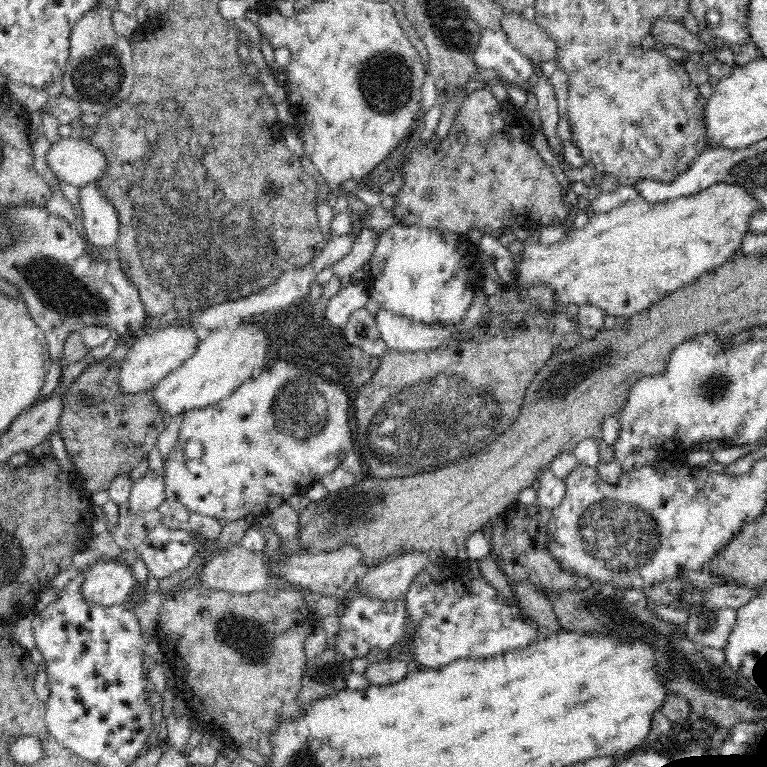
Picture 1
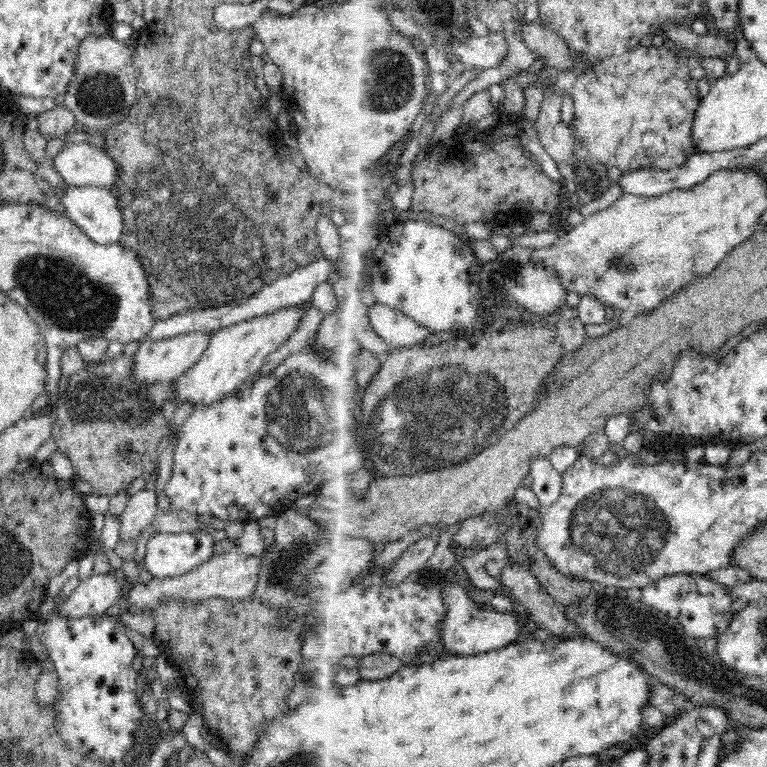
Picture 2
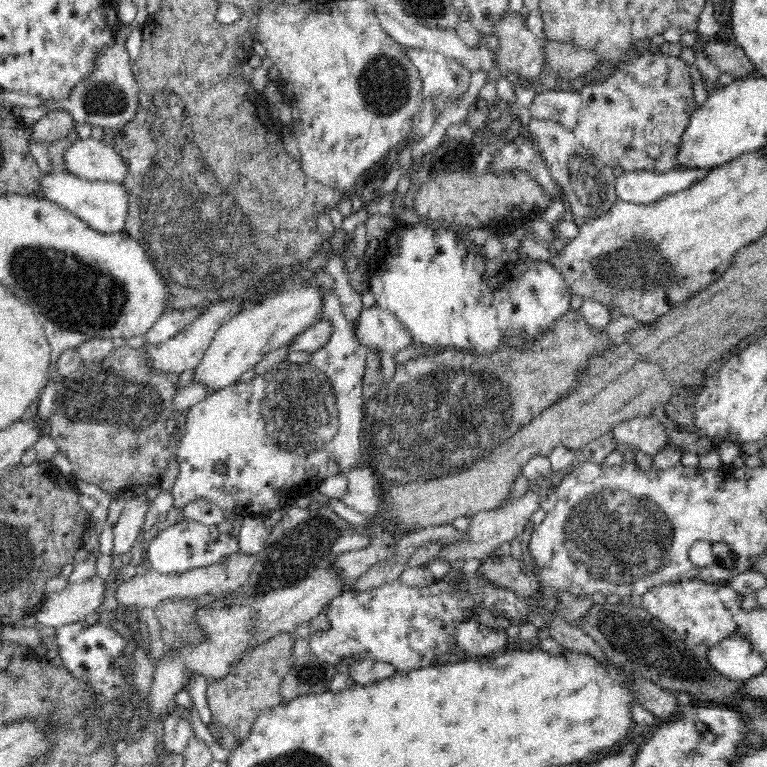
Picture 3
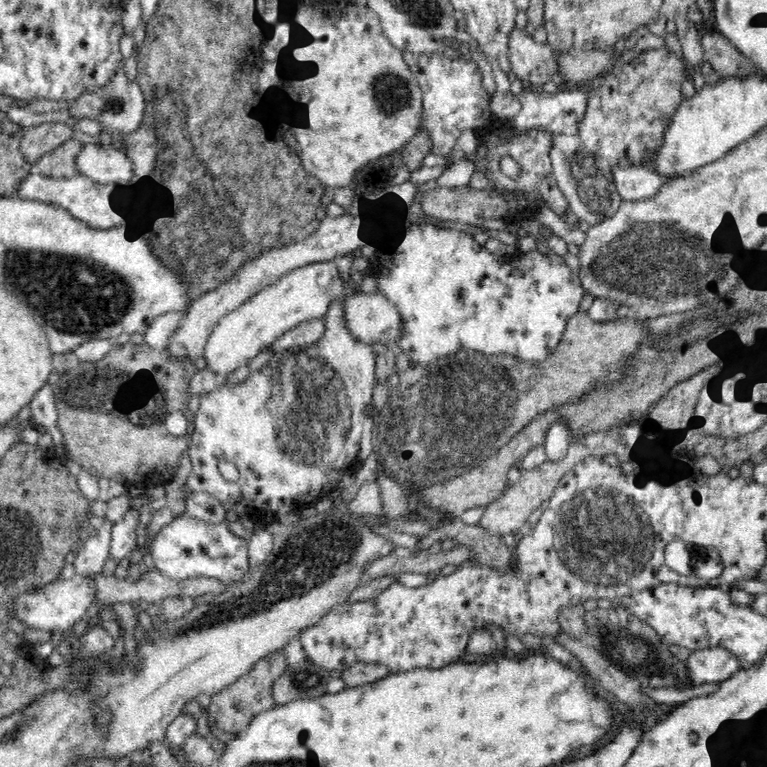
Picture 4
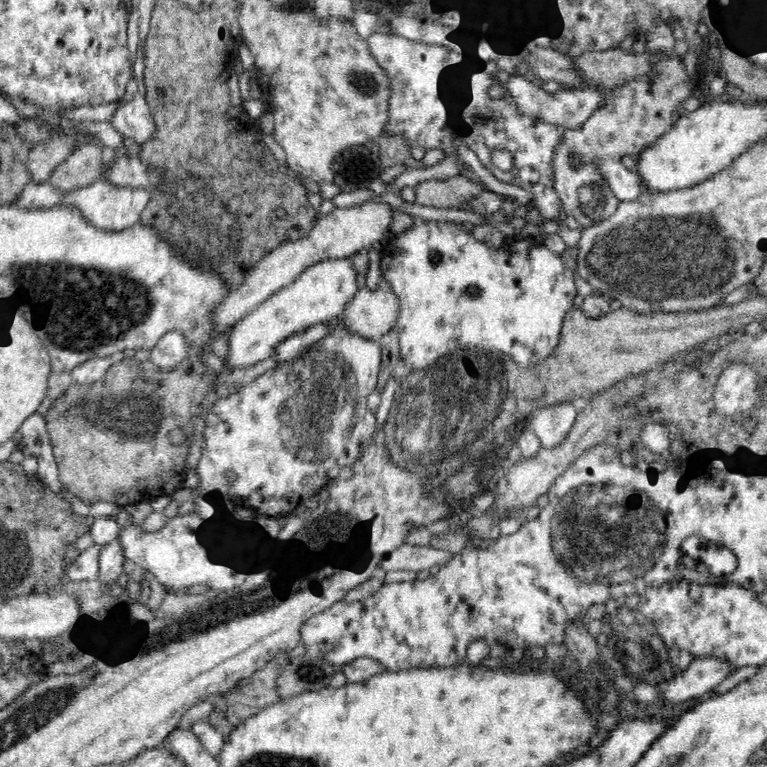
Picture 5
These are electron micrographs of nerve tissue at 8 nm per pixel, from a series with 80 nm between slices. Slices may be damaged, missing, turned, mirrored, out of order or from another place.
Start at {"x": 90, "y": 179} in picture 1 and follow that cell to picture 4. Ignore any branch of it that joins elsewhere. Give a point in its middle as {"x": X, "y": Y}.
{"x": 107, "y": 165}

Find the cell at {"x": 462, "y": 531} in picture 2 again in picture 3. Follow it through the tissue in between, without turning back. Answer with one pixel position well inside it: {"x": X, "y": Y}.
{"x": 488, "y": 530}

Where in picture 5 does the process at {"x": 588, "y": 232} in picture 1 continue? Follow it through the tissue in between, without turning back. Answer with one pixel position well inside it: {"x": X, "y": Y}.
{"x": 683, "y": 250}

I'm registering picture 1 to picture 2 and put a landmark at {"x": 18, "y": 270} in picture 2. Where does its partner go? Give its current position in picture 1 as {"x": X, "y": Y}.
{"x": 18, "y": 265}

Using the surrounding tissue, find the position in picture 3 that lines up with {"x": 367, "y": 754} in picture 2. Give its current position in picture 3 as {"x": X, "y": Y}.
{"x": 367, "y": 759}

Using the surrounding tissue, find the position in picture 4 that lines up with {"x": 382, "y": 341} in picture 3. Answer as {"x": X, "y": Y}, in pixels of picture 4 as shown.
{"x": 387, "y": 333}

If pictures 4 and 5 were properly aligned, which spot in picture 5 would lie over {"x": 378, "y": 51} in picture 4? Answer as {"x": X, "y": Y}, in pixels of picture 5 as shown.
{"x": 346, "y": 41}

